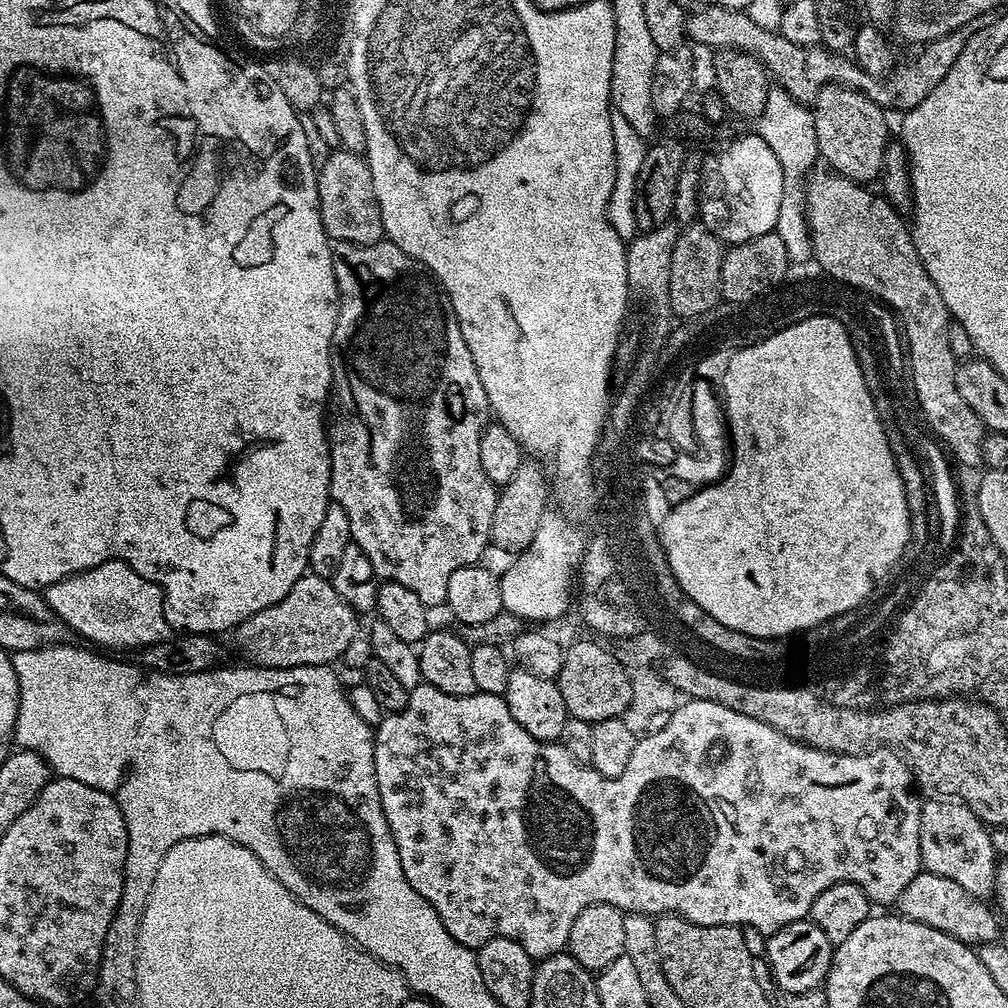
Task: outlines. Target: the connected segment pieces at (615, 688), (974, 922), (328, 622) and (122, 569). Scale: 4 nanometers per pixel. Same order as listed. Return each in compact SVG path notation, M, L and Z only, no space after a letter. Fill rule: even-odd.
M576 640L564 648L562 670L555 682L558 690L562 690L562 702L566 702L569 717L582 718L590 725L606 718L623 717L631 704L626 670L619 664L618 656L596 640Z
M921 870L916 877L906 885L906 890L896 899L894 908L899 915L908 920L922 922L934 930L942 930L942 934L950 934L956 940L969 946L995 944L1000 932L997 913L987 908L985 901L979 896L971 896L958 882L950 882L950 878L942 878L942 874L934 874Z
M305 574L290 586L290 594L266 610L258 610L234 630L236 644L249 665L258 668L335 665L335 660L356 640L358 614L334 590L326 576Z
M124 560L95 564L62 582L52 583L42 595L69 631L74 630L101 649L143 650L171 639L174 634L164 591Z

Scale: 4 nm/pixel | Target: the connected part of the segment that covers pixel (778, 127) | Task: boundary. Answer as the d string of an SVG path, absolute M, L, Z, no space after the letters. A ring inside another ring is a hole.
M779 86L769 87L768 97L766 98L766 106L762 110L762 114L757 116L754 121L754 132L755 135L760 136L762 138L762 142L766 142L766 146L770 146L770 150L774 150L774 155L778 157L778 162L782 166L782 178L784 179L784 193L782 194L782 206L778 206L778 222L776 223L776 227L774 231L776 234L782 238L783 245L786 246L786 254L789 255L790 261L793 265L804 264L807 260L811 261L813 259L812 254L812 246L810 242L810 234L804 236L804 223L808 221L805 216L805 202L804 202L804 186L810 175L810 173L817 167L818 157L820 151L818 150L818 130L814 130L814 118L812 117L812 108L807 104L799 104L797 100L794 98L790 98L790 94L786 94L786 90Z

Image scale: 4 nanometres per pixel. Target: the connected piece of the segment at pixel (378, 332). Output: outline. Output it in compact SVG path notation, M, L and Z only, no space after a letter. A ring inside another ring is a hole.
M336 242L332 244L332 265L340 291L340 313L332 339L332 391L330 407L326 412L328 453L332 463L330 500L331 503L340 504L342 510L346 510L346 518L350 518L352 542L363 550L366 558L370 558L370 566L374 566L377 577L384 582L398 582L398 586L406 586L406 590L414 590L414 594L422 598L429 610L436 610L439 604L441 607L446 601L450 574L471 564L480 564L480 555L483 554L484 547L489 547L492 538L498 488L490 482L490 478L486 478L480 453L484 427L490 423L486 390L482 386L482 378L478 378L478 366L474 366L472 355L466 346L466 338L462 338L462 330L452 303L448 301L444 289L437 284L436 277L423 264L410 258L410 254L406 254L391 242L370 246Z

